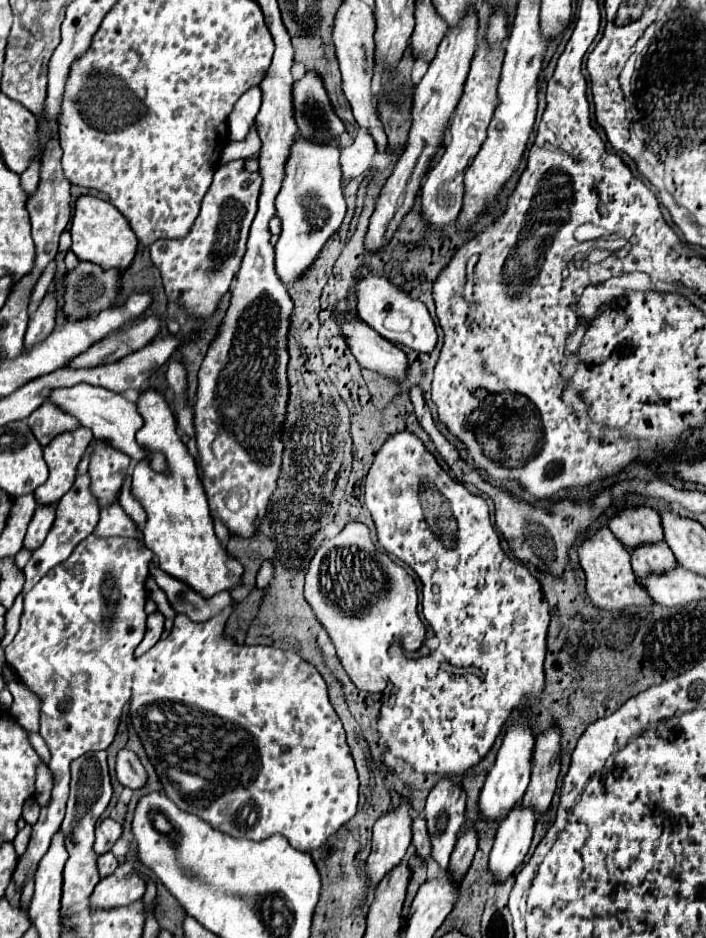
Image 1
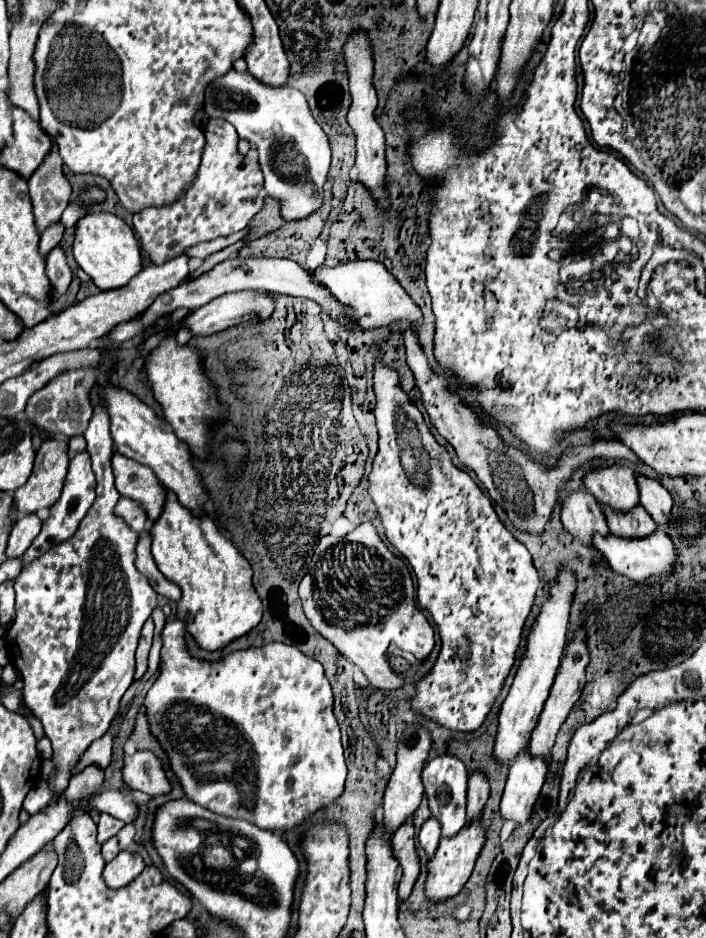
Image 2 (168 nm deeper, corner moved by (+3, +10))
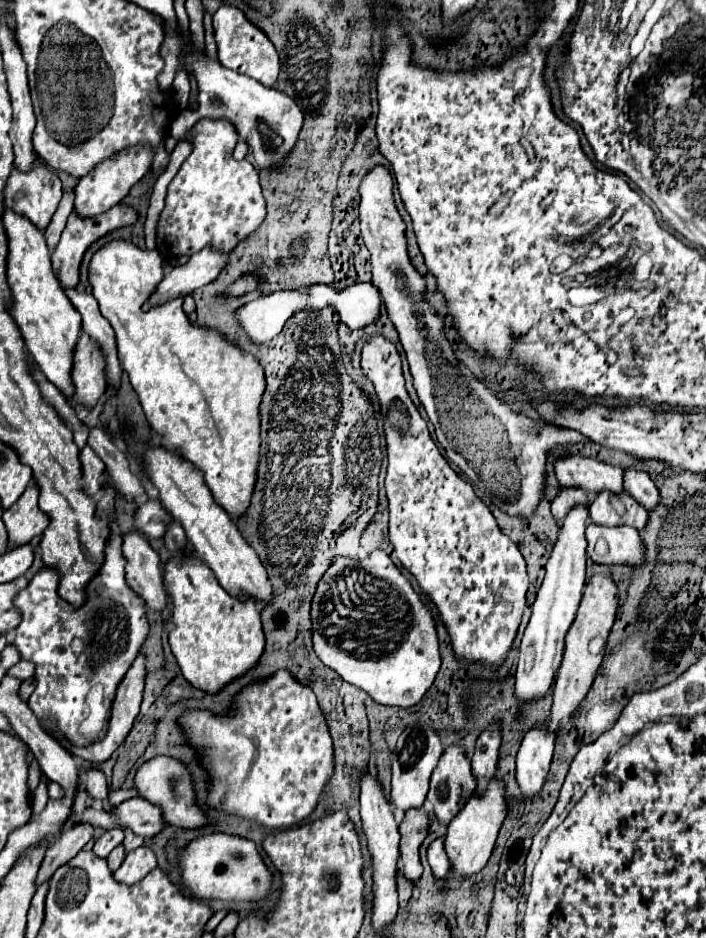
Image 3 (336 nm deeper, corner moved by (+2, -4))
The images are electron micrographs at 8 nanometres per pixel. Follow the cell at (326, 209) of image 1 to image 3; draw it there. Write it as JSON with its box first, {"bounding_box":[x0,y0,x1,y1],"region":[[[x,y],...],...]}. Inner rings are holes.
{"bounding_box":[160,30,304,170],"region":[[[168,30],[168,38],[164,40],[164,46],[160,48],[162,58],[166,62],[164,72],[160,74],[160,86],[170,88],[174,70],[180,60],[184,60],[186,70],[196,76],[198,82],[198,120],[200,118],[212,118],[212,120],[228,120],[234,124],[238,136],[252,148],[254,160],[262,170],[278,170],[284,166],[286,156],[292,154],[298,134],[304,124],[304,114],[296,106],[292,98],[288,98],[284,92],[276,88],[266,88],[260,82],[240,76],[218,62],[210,60],[208,56],[202,56],[194,46],[188,46],[186,38],[180,34],[174,34]]]}

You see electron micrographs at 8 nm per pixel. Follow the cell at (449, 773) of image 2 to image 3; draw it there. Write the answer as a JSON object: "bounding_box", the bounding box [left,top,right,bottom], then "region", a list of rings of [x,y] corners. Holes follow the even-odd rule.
{"bounding_box":[428,746,474,824],"region":[[[460,746],[444,750],[430,778],[428,800],[434,804],[438,822],[450,824],[452,818],[466,806],[474,792],[474,776],[470,762]]]}

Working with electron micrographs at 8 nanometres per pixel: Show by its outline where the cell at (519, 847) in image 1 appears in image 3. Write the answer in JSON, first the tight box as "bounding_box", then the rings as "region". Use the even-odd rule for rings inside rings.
{"bounding_box":[516,726,556,800],"region":[[[546,726],[532,728],[522,740],[516,756],[516,782],[526,800],[532,800],[542,792],[550,770],[554,740],[556,734],[550,734]]]}

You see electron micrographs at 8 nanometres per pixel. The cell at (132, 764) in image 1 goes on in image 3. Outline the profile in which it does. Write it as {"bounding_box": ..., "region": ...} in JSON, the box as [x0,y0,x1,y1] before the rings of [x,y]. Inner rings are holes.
{"bounding_box":[134,756,208,828],"region":[[[156,756],[156,758],[144,762],[138,768],[136,776],[134,776],[134,788],[138,790],[138,794],[144,800],[148,800],[148,802],[162,808],[162,816],[164,816],[164,820],[168,824],[174,824],[174,826],[180,826],[180,828],[198,828],[198,826],[204,826],[208,822],[206,816],[202,814],[202,810],[194,804],[194,792],[192,792],[190,774],[174,758]]]}

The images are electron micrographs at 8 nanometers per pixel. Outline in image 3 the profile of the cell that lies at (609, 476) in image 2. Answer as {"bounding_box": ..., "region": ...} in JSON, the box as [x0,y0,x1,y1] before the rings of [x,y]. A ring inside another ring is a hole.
{"bounding_box":[554,456,624,494],"region":[[[566,456],[556,462],[554,470],[556,470],[560,486],[566,486],[566,488],[578,486],[578,488],[582,488],[586,492],[594,492],[594,494],[600,494],[604,490],[608,490],[612,494],[624,492],[624,486],[622,486],[624,470],[598,462],[598,460],[592,460],[592,458]]]}

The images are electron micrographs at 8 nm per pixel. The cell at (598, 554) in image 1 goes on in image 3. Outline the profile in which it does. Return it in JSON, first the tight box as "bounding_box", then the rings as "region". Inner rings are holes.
{"bounding_box":[552,488,590,524],"region":[[[564,488],[554,500],[552,500],[552,516],[556,518],[558,524],[564,522],[566,514],[578,506],[578,504],[590,504],[588,494],[584,490],[576,490],[576,488]]]}

